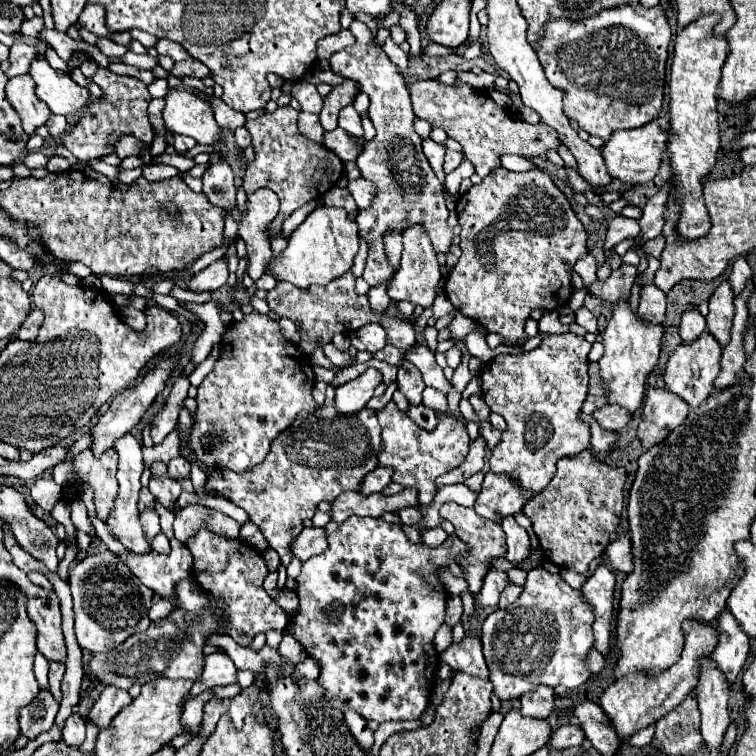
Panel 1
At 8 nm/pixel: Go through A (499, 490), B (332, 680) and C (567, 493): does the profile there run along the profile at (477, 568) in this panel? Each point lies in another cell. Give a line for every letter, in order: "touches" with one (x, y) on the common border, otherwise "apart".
A: touches (484, 516)
B: touches (466, 544)
C: apart

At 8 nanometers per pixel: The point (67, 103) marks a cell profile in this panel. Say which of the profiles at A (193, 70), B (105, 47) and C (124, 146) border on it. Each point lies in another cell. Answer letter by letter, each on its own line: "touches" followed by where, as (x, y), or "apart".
A: apart
B: apart
C: apart

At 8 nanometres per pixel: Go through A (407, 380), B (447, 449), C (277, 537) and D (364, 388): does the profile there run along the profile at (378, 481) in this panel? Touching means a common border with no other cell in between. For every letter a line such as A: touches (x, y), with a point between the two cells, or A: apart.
A: apart
B: touches (389, 469)
C: touches (364, 475)
D: apart

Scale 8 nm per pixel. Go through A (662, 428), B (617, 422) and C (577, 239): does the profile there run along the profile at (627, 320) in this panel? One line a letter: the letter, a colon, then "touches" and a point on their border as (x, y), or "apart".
A: touches (645, 394)
B: touches (620, 407)
C: apart

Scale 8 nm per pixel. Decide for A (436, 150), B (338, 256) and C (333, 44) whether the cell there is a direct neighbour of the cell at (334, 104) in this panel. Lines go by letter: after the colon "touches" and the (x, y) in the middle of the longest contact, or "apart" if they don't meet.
A: apart
B: apart
C: apart

